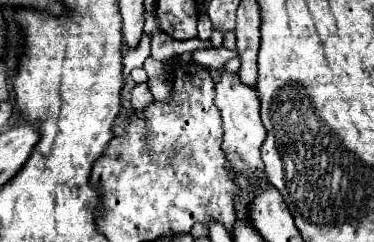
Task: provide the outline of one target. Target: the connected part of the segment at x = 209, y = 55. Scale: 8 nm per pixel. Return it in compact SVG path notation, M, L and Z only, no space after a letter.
M219 47L219 49L197 49L193 51L193 63L199 63L203 67L219 67L223 69L225 61L235 57L237 51L229 51L225 47Z

